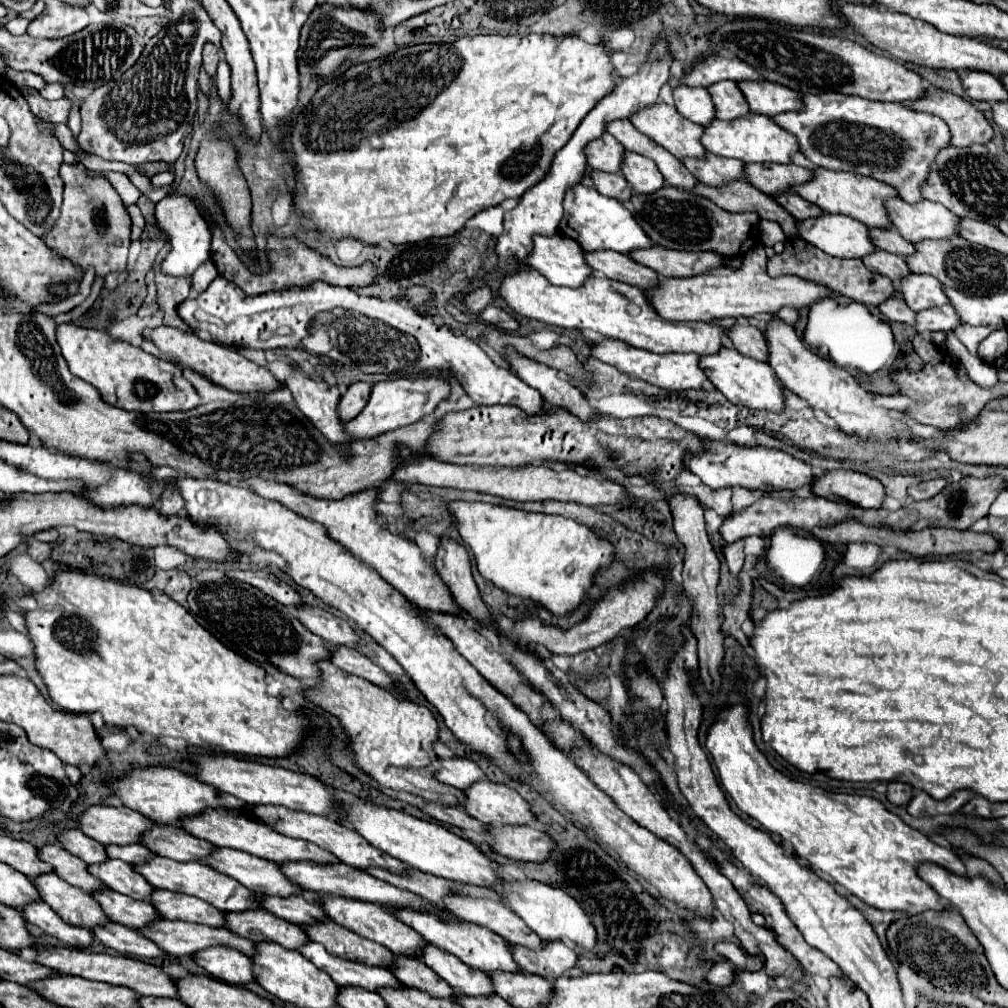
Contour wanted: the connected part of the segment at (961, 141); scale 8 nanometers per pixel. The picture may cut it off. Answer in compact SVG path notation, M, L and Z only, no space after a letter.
M926 88L924 96L906 102L904 106L916 112L928 112L940 116L950 128L950 144L970 146L986 144L992 138L992 126L980 110L976 110L968 100L940 88Z

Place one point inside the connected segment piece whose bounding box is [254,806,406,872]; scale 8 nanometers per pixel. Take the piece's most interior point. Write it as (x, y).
(345, 844)

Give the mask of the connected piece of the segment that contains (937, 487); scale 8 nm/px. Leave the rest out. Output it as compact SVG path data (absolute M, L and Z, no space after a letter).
M934 478L934 480L926 480L926 482L920 482L920 484L910 486L910 488L908 488L908 494L910 494L914 500L930 500L930 498L934 498L944 486L946 486L946 480L944 480L944 478Z

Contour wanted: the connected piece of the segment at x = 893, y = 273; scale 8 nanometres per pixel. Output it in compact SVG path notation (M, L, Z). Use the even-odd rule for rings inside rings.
M874 250L870 256L864 256L862 262L870 272L876 272L876 274L882 274L882 276L888 276L890 280L894 280L896 286L900 284L900 276L910 274L902 256L888 254L884 250Z

